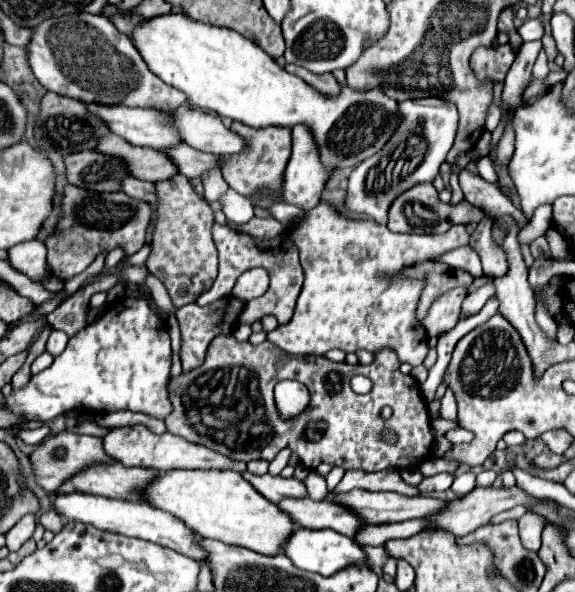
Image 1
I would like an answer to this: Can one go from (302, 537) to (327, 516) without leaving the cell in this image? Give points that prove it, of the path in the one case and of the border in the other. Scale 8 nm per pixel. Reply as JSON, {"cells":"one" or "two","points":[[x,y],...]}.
{"cells":"two","points":[[298,527],[310,528],[315,530],[331,529],[335,532],[339,532],[339,534],[354,538]]}

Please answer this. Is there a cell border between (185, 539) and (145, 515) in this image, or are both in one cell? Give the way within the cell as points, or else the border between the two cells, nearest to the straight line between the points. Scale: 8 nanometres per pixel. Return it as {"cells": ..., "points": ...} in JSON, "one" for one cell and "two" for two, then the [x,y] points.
{"cells":"one","points":[[165,528]]}

